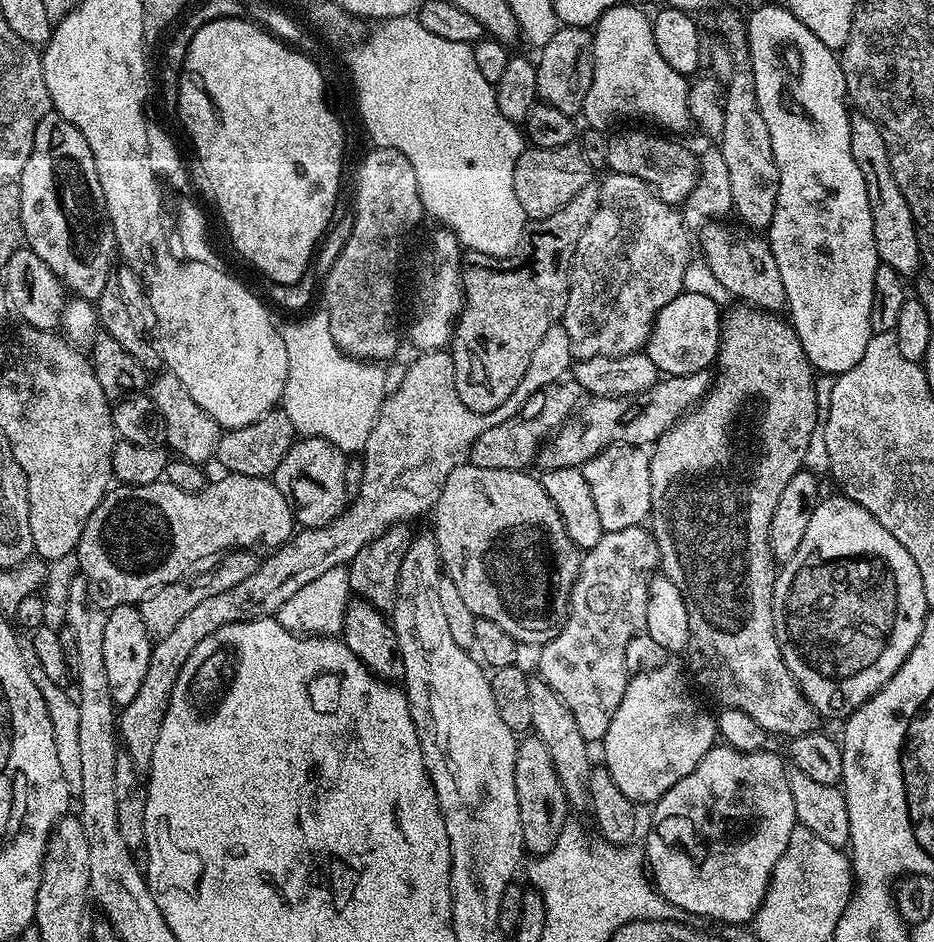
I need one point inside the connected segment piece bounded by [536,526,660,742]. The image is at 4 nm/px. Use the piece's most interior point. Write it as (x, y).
(585, 663)

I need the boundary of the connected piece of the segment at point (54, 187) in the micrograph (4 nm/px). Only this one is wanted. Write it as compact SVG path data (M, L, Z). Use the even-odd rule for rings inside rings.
M50 111L42 118L42 122L38 122L38 130L34 130L34 146L30 150L30 158L26 158L26 166L18 177L18 183L22 190L22 226L24 227L24 239L27 247L32 248L34 254L38 254L38 258L42 258L42 262L46 262L46 266L50 266L50 270L54 270L54 274L64 283L65 289L69 293L75 294L82 300L93 302L99 300L102 290L106 290L106 282L113 279L114 276L112 259L115 261L118 256L116 239L102 194L102 182L98 178L98 170L94 166L94 154L90 150L86 138L82 138L80 131L69 120L62 118L59 112Z

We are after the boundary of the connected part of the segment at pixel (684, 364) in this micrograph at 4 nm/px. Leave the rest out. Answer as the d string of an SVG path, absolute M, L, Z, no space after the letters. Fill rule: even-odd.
M683 291L657 314L644 347L645 355L667 377L707 371L719 355L721 319L721 307L708 296Z

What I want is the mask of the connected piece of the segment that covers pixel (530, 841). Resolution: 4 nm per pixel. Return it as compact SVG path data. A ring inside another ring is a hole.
M528 734L517 743L514 762L514 786L518 798L518 810L522 818L522 838L525 853L533 857L545 856L569 823L570 805L558 780L558 770L542 742L534 734ZM525 739L525 740L524 740Z

